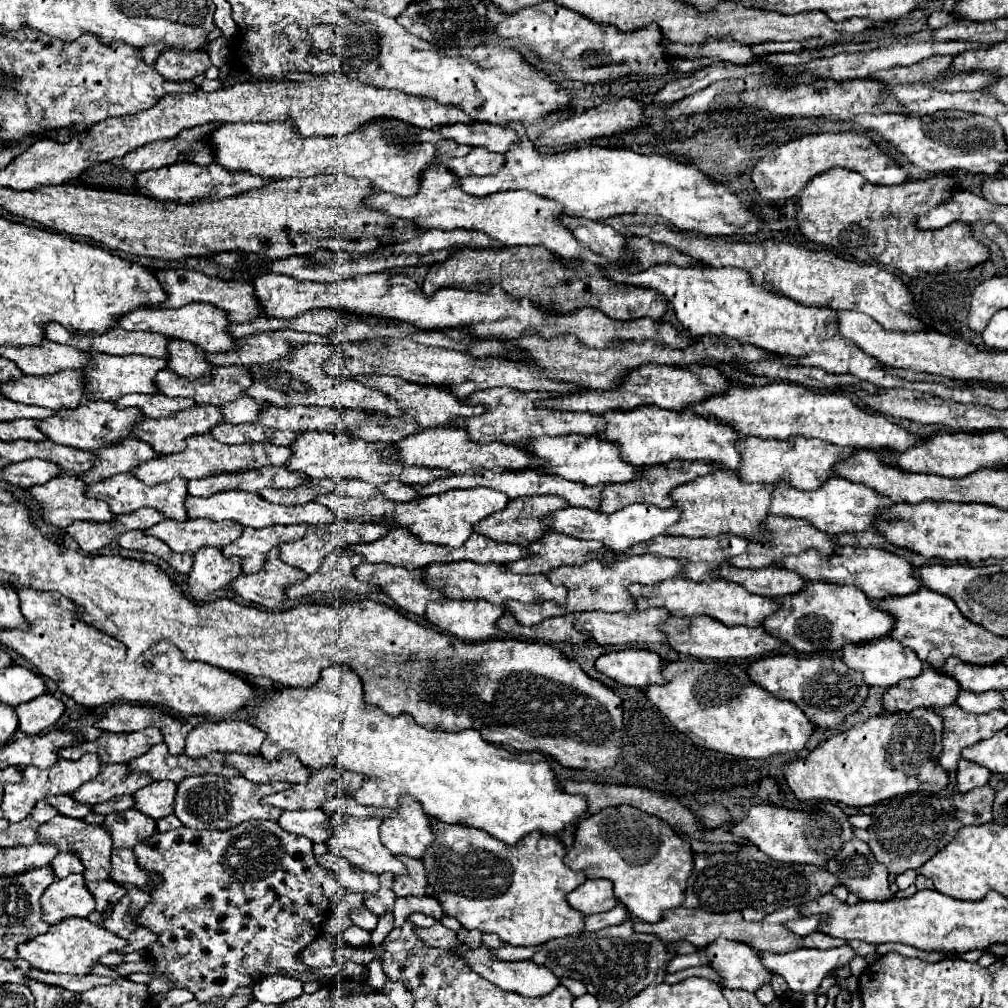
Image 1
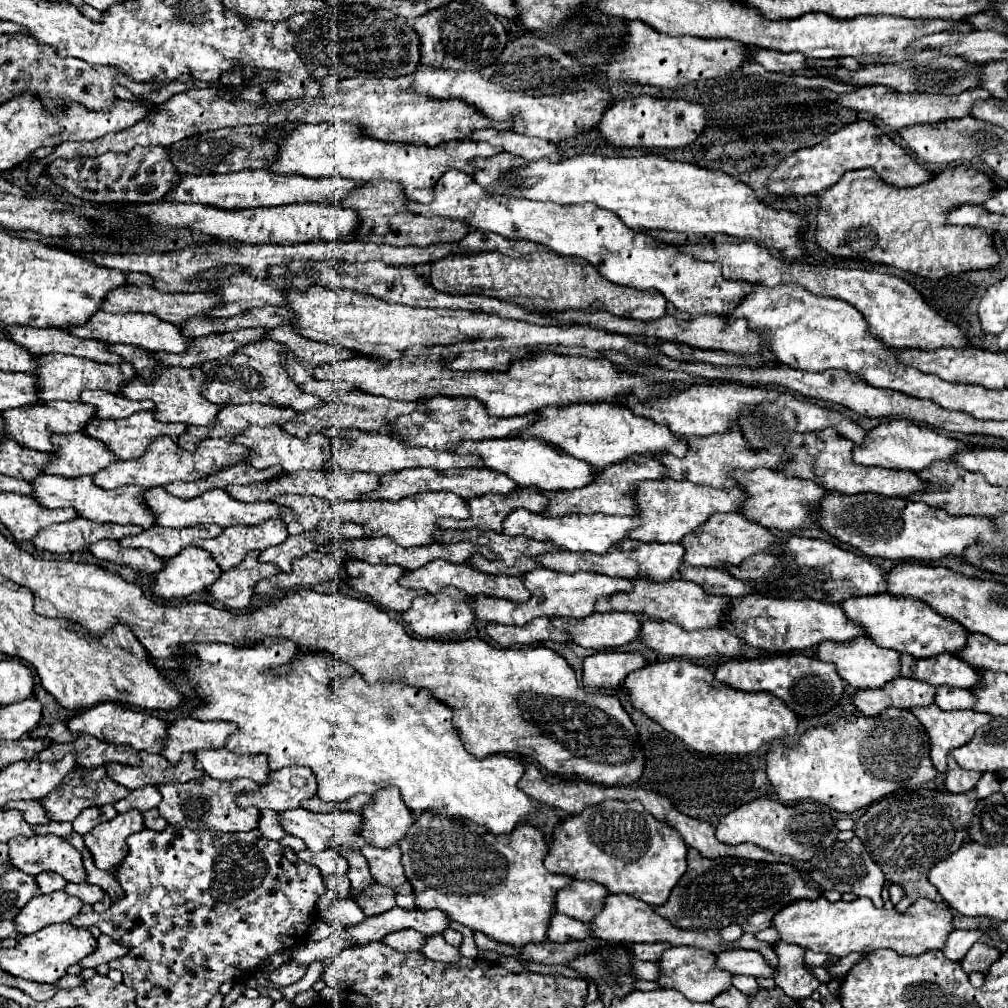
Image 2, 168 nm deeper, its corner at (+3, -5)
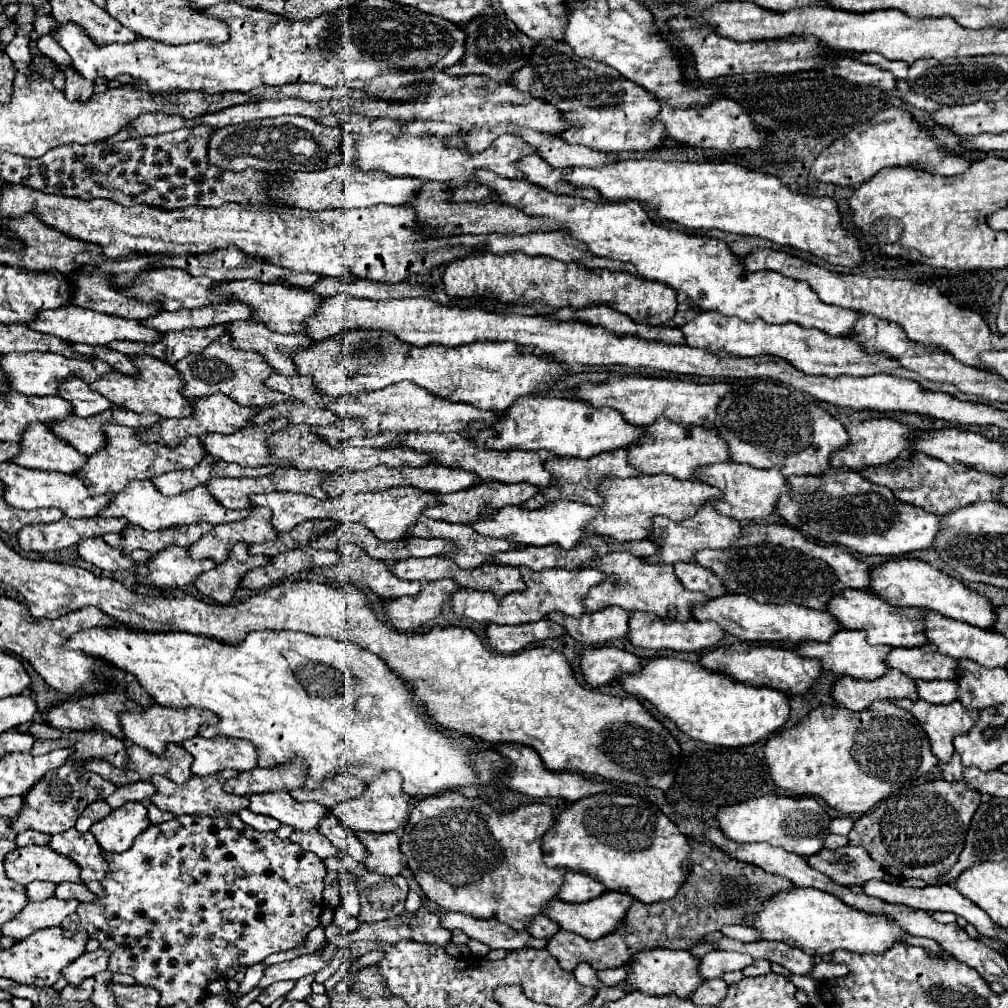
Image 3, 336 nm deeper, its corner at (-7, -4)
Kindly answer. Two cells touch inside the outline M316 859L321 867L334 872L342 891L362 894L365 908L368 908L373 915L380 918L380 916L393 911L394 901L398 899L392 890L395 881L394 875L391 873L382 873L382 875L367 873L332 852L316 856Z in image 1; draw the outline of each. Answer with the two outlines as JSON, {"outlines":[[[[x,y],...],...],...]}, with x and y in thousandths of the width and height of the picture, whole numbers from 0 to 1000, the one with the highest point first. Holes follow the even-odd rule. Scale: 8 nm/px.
{"outlines":[[[[326,845],[313,849],[313,852],[318,860],[328,862],[331,865],[339,884],[366,889],[372,887],[377,882],[376,868],[354,862],[354,860],[340,852],[340,850]]],[[[379,866],[376,868],[377,882],[372,887],[360,889],[360,897],[365,901],[370,908],[377,911],[385,905],[389,905],[391,897],[395,889],[390,886],[389,878],[392,874],[392,869],[388,866]]]]}

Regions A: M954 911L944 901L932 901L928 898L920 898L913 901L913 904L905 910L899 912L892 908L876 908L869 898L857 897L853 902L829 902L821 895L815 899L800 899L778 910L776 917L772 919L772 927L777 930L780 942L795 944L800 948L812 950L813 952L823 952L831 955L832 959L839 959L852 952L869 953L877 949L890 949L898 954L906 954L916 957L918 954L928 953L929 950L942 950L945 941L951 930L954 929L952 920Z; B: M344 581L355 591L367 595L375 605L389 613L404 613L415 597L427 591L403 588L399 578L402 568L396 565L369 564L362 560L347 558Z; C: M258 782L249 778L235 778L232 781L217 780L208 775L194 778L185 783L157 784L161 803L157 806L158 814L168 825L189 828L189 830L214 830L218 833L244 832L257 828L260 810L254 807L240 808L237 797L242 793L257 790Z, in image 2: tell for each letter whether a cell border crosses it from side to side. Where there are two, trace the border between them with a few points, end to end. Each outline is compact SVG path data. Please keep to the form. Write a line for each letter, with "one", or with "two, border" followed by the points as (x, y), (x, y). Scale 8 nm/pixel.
A: one
B: one
C: one

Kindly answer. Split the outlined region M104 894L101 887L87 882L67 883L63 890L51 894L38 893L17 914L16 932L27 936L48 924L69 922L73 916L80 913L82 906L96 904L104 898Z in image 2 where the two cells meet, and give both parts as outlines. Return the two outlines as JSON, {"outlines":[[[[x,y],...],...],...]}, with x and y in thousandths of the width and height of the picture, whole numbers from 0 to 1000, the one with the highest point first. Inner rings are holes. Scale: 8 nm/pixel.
{"outlines":[[[[81,875],[79,877],[66,876],[63,880],[63,883],[68,887],[68,889],[75,889],[82,895],[82,898],[92,898],[96,894],[103,891],[103,883],[98,879],[93,879],[91,877],[86,877],[86,875]]],[[[63,883],[51,887],[38,886],[17,907],[16,925],[27,929],[48,917],[68,915],[72,909],[79,906],[81,899],[82,895],[78,891],[68,889]]]]}

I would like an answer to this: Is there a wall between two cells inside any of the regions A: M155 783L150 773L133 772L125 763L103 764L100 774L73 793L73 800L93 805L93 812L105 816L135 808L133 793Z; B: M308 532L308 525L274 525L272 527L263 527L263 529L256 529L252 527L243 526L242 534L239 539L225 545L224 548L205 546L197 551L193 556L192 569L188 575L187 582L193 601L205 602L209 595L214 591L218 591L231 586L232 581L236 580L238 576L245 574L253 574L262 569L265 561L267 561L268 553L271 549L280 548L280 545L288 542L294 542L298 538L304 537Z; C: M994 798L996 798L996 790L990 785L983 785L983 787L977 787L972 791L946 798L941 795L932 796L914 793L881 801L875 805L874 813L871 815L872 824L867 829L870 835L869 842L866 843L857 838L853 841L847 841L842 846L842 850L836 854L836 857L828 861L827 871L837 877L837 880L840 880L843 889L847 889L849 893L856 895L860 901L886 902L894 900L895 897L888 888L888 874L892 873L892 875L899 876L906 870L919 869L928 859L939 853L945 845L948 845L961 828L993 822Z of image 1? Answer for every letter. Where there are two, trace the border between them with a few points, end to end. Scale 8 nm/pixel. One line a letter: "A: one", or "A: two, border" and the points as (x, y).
A: two, border (132, 796), (113, 796), (93, 805)
B: two, border (222, 550), (223, 554), (227, 556), (235, 555), (240, 560), (242, 571)
C: two, border (867, 843), (873, 857), (888, 873)

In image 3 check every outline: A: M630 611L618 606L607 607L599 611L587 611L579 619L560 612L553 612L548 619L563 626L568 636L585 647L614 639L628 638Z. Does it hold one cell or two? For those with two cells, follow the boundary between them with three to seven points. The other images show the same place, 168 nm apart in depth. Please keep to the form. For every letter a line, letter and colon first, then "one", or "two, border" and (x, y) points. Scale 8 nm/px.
A: one

